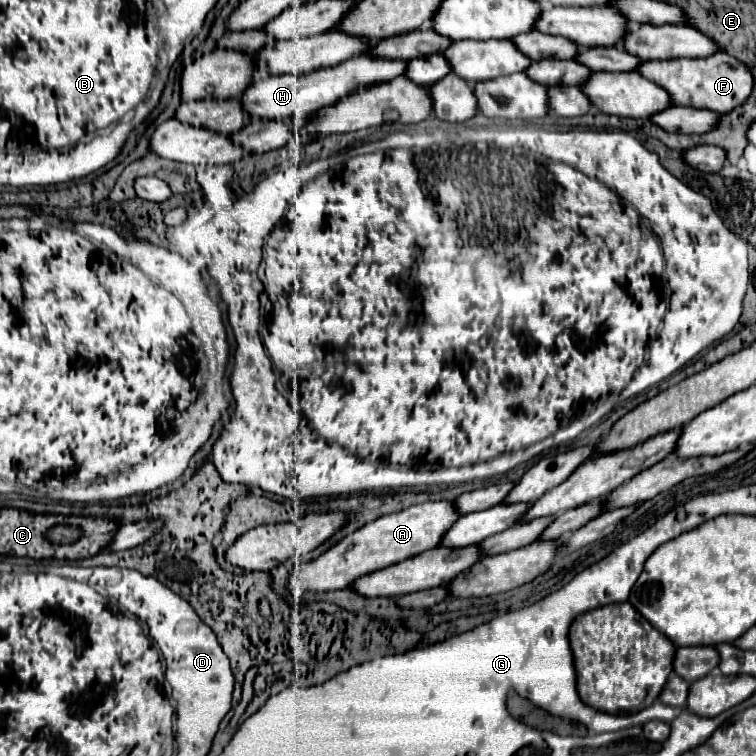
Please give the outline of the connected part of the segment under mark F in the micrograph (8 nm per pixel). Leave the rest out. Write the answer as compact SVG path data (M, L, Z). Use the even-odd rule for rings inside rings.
M716 52L706 58L670 58L670 60L644 60L636 68L644 78L658 84L670 94L670 102L676 106L706 108L718 114L734 110L752 92L752 76L746 64L728 56L726 52Z

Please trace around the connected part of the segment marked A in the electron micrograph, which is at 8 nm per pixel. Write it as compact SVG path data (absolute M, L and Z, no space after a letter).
M448 500L424 502L424 504L410 506L406 510L394 512L394 514L380 516L378 520L344 536L340 542L336 542L332 548L328 548L318 558L314 558L306 564L298 564L290 572L288 590L296 600L300 600L306 592L342 590L364 574L392 566L404 558L420 554L428 548L436 548L440 544L440 534L444 534L444 530L448 530L448 526L452 526L452 522L458 516L460 514L454 512L452 502L448 502Z

